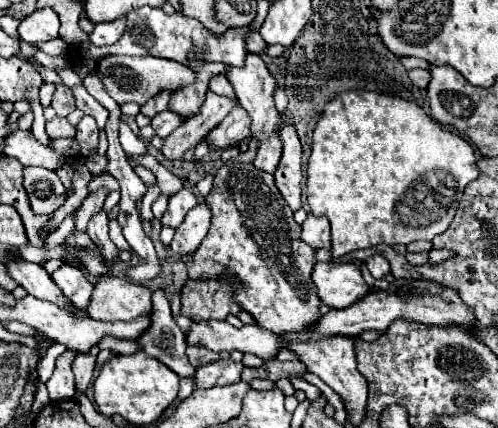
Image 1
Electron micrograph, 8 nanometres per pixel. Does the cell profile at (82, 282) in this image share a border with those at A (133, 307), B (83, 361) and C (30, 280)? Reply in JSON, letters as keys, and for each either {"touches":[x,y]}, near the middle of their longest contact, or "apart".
{"A":{"touches":[91,296]},"B":"apart","C":{"touches":[60,290]}}

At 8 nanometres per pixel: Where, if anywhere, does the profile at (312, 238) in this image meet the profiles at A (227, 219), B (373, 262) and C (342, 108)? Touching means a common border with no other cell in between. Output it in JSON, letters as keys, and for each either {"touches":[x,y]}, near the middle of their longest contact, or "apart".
{"A":{"touches":[304,241]},"B":"apart","C":{"touches":[329,226]}}

